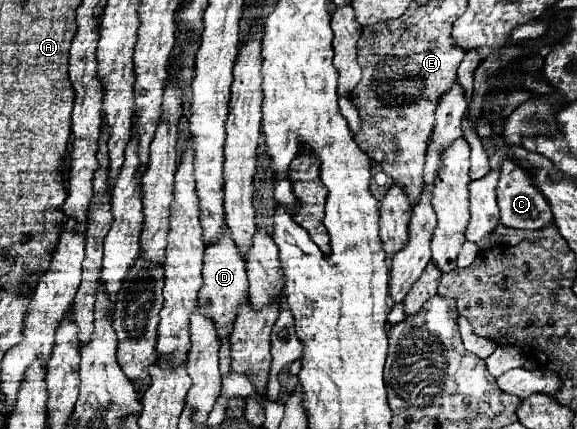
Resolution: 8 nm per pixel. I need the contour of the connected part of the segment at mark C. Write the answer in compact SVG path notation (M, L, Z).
M511 159L501 163L501 177L497 185L497 201L501 209L501 225L513 229L543 229L553 223L553 211L543 193L531 183L529 175L517 167Z

